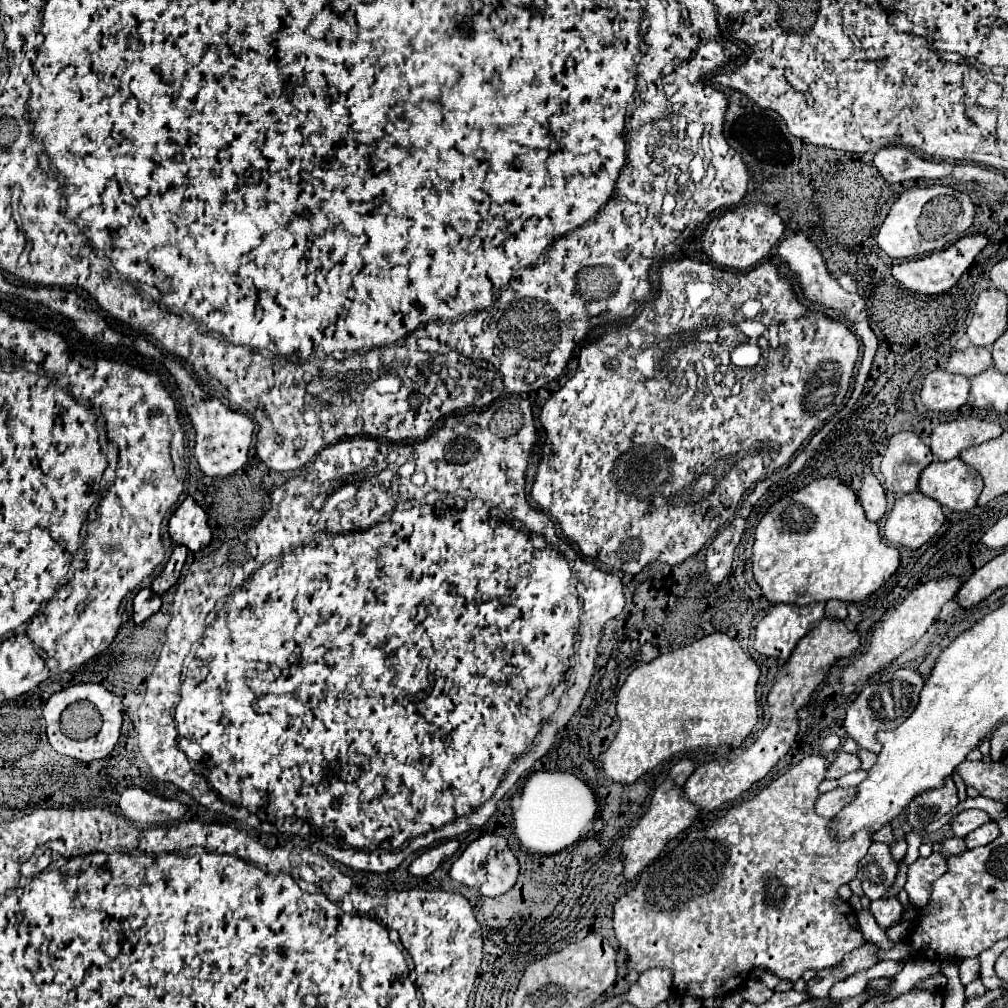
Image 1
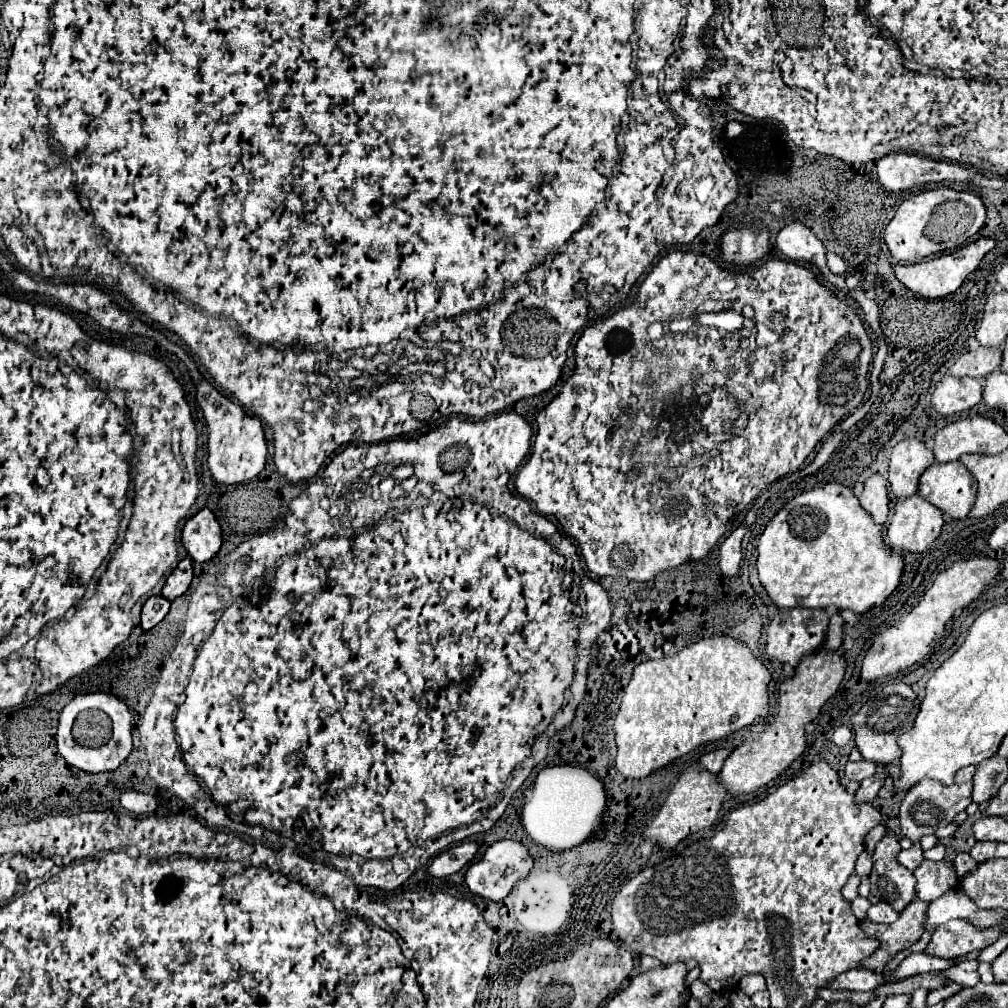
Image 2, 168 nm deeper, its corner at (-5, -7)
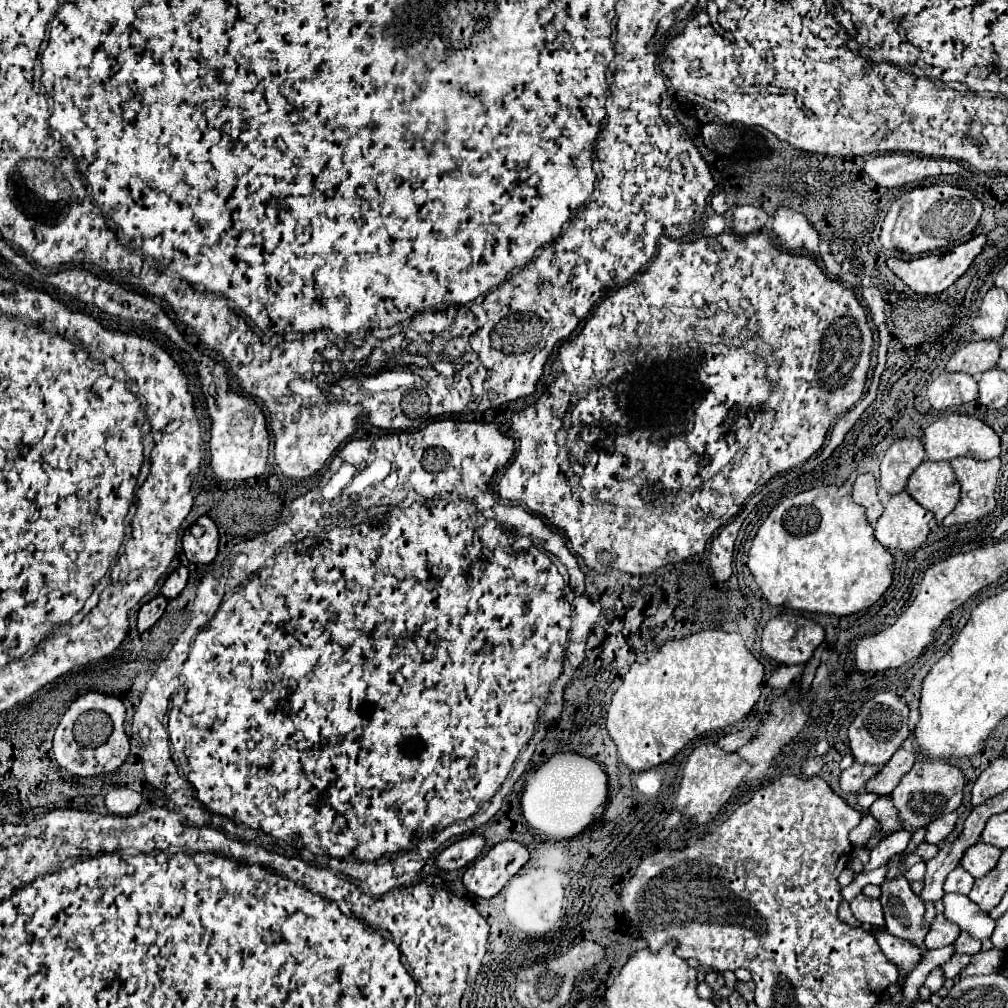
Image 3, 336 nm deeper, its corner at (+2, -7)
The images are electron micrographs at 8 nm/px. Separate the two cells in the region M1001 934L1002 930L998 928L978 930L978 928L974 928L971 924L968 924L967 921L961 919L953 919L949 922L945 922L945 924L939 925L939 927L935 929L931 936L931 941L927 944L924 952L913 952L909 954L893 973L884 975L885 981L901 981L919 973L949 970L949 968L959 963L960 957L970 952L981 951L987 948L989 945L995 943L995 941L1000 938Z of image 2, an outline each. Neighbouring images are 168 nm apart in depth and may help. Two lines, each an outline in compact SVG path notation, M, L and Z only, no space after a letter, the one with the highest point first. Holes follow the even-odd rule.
M953 919L939 925L931 936L924 952L941 958L963 957L973 951L981 951L1000 938L998 928L978 930L967 921Z
M913 952L901 962L900 966L893 973L884 975L884 978L887 982L891 980L901 981L919 973L927 973L929 971L941 972L943 970L949 970L952 966L957 965L959 961L960 957L950 959L934 957L925 952Z

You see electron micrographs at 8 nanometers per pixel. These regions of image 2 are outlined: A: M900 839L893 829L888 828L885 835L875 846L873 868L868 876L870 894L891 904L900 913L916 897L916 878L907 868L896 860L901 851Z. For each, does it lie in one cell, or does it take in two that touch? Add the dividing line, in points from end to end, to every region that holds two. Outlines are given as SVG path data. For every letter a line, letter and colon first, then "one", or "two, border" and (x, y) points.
A: one

